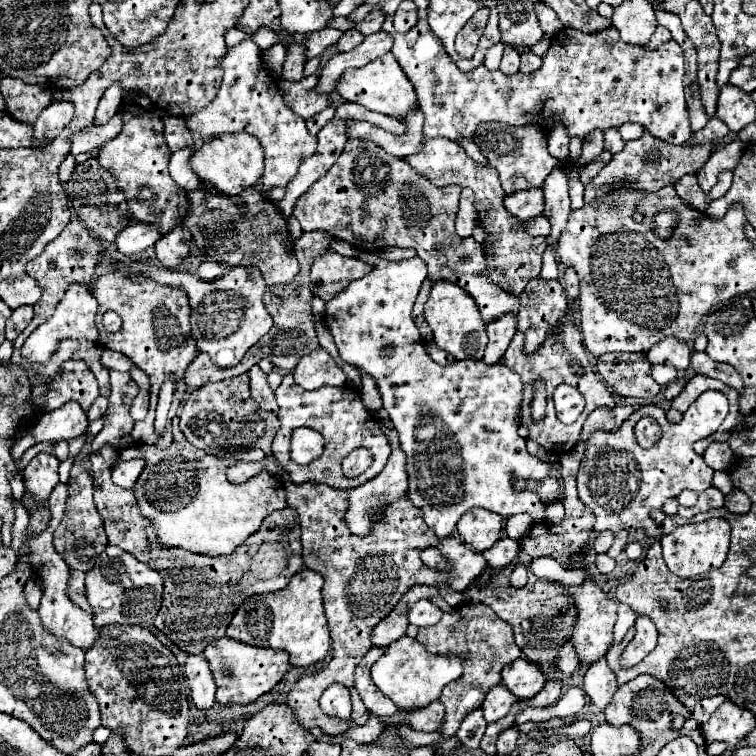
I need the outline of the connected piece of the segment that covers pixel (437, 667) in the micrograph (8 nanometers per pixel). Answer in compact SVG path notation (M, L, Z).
M403 636L385 648L383 656L379 656L379 660L371 668L371 678L373 678L375 686L387 698L391 698L399 708L411 710L411 708L427 706L429 702L437 700L443 686L447 686L449 682L459 678L461 672L463 672L463 654L449 654L449 656L431 654L415 638Z

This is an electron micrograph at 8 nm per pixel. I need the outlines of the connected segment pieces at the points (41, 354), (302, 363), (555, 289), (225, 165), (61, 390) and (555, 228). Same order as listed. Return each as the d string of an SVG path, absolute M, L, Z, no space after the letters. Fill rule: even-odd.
M81 284L69 286L63 300L55 308L55 314L47 322L39 324L31 332L31 336L25 340L25 344L21 346L21 356L31 366L45 366L53 358L53 354L55 354L59 342L63 342L63 338L77 338L77 340L93 340L95 342L99 336L97 326L95 326L95 314L97 314L97 300L93 298L91 290Z
M323 348L303 356L293 370L293 378L305 390L317 390L321 386L343 386L347 380L343 370Z
M533 278L525 286L519 300L521 300L521 308L519 308L519 314L517 314L517 318L519 318L517 330L525 336L525 346L523 346L525 354L535 354L535 350L539 350L539 346L561 328L561 322L569 312L567 298L565 298L565 292L563 292L563 288L557 280Z
M245 132L241 134L221 134L213 140L207 140L195 154L189 158L191 170L199 176L201 184L213 186L223 194L235 196L243 188L257 184L257 180L263 174L263 150L255 136L249 136Z
M69 360L63 364L61 374L57 372L51 382L51 390L47 394L47 410L55 410L69 400L79 402L83 410L89 410L97 396L99 386L89 366L81 360Z
M555 170L547 176L543 192L545 192L545 210L543 210L543 214L551 222L549 238L553 242L557 242L563 228L565 228L567 216L571 212L569 192L567 192L567 176L563 174L563 170Z

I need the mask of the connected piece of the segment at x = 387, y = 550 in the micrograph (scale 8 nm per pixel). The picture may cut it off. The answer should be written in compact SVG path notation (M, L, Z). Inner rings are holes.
M305 482L305 484L285 484L285 498L287 506L293 508L299 516L301 524L301 544L303 544L303 562L307 568L319 572L325 578L323 586L323 602L325 602L325 616L331 628L333 640L333 658L325 670L317 674L301 676L295 682L295 688L285 692L283 702L293 710L297 722L313 728L319 726L325 734L339 734L347 730L347 722L339 722L329 718L319 708L319 698L323 690L335 682L345 684L351 692L353 702L353 722L365 724L369 718L367 708L363 706L357 690L353 688L353 670L365 656L365 652L373 646L369 640L371 628L385 618L399 598L415 584L435 586L439 582L447 582L453 590L463 592L487 566L481 552L473 552L463 544L435 544L437 538L433 530L423 522L423 514L411 506L409 498L399 498L387 510L383 510L379 522L371 530L369 536L357 538L351 536L343 514L347 510L347 498L343 490L335 490L325 484ZM429 546L437 546L443 556L449 558L449 572L433 570L421 562L421 552Z

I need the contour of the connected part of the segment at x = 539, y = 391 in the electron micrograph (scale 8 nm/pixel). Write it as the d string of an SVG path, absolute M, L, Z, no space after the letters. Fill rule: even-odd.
M543 380L533 382L533 400L531 400L531 418L533 422L541 422L545 418L547 408L547 392L543 386Z

